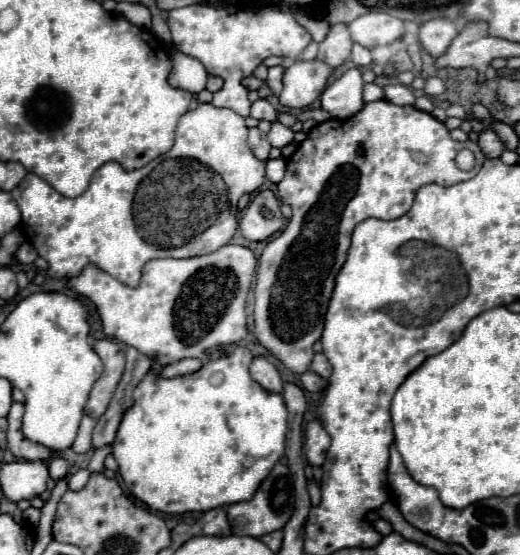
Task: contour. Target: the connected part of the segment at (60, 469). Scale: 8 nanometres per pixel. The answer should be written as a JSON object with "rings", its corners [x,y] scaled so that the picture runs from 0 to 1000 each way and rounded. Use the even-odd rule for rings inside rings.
{"rings":[[[100,823],[92,845],[96,845],[96,859],[112,867],[112,863],[127,859],[127,852],[131,852],[131,834],[127,834],[119,823]]]}

